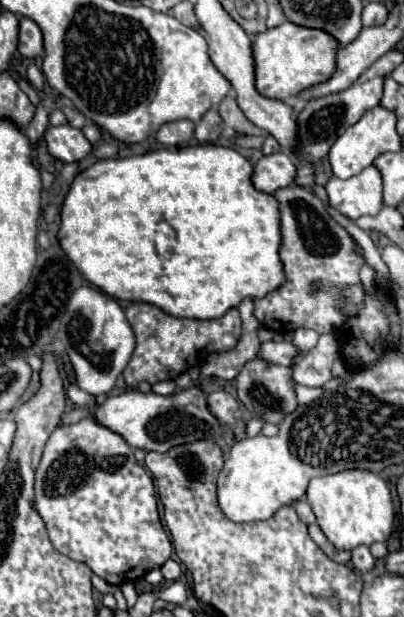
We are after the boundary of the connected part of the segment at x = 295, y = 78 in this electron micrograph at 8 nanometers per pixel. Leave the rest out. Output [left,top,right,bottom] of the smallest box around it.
[251,22,337,100]

